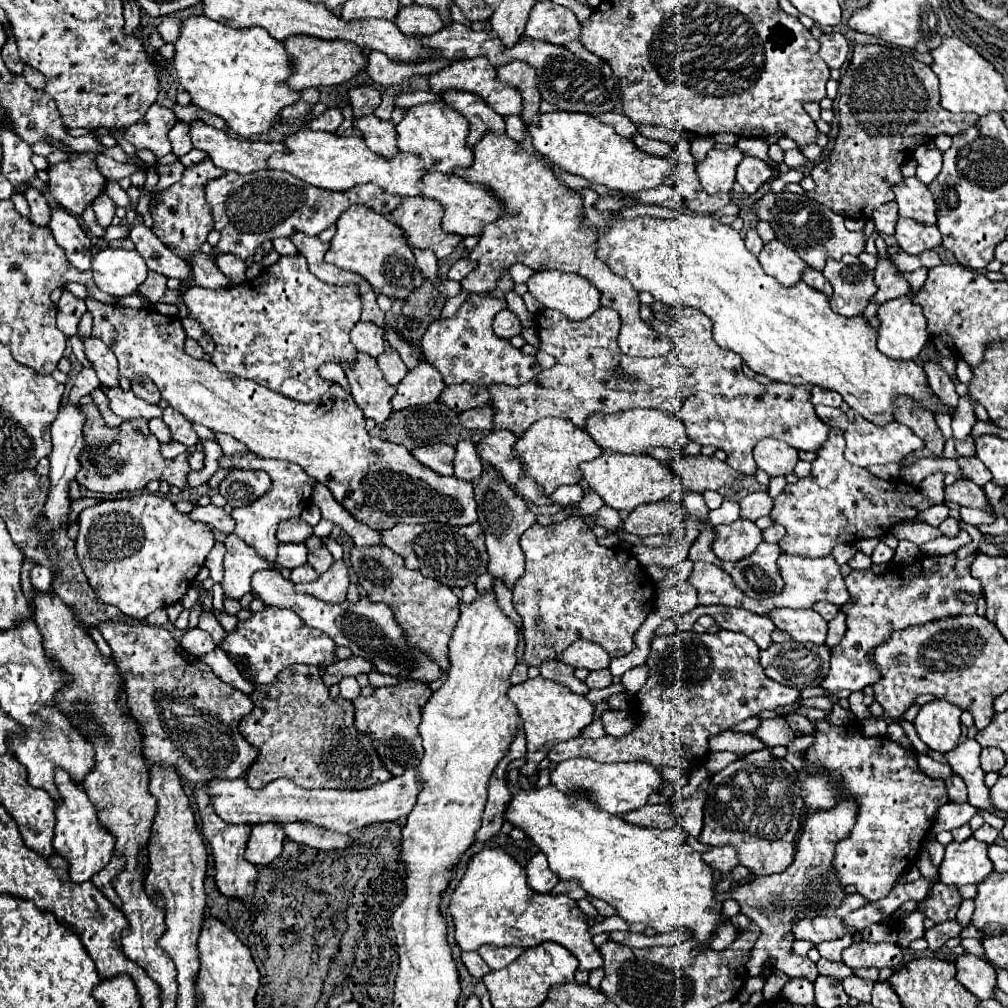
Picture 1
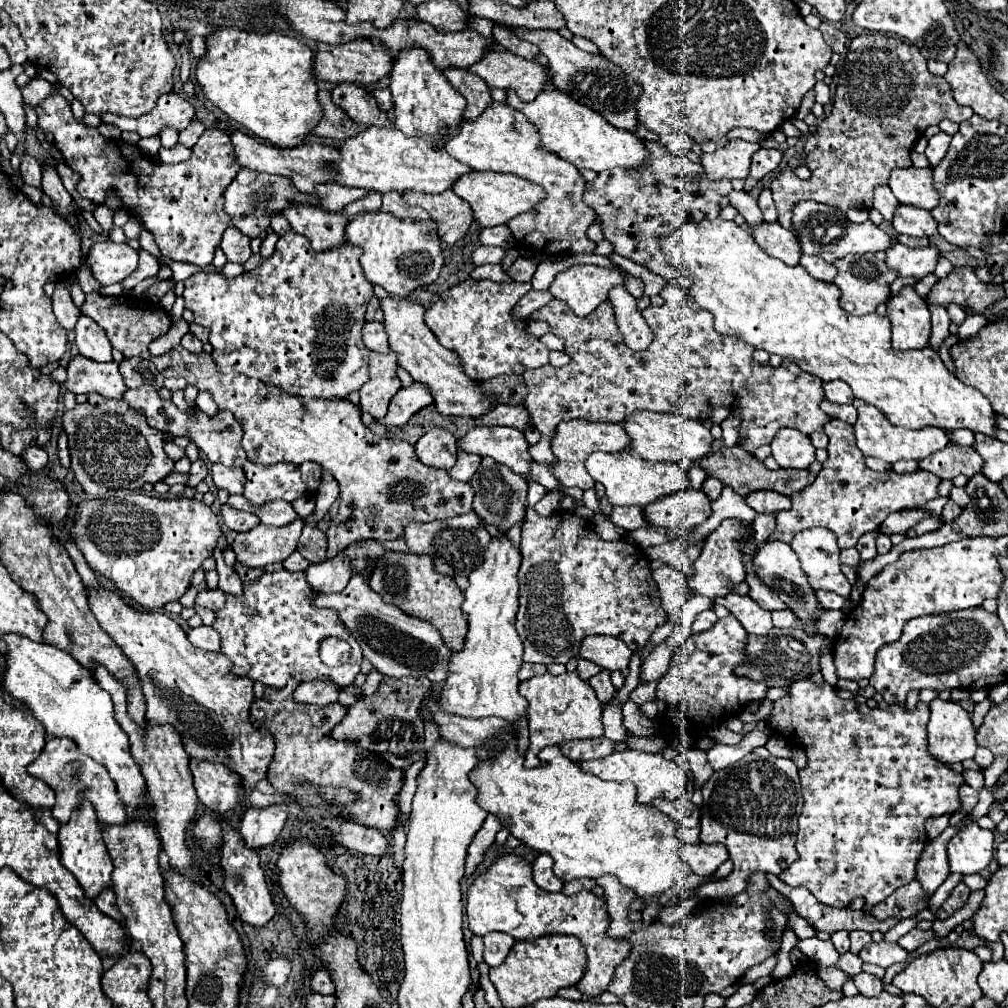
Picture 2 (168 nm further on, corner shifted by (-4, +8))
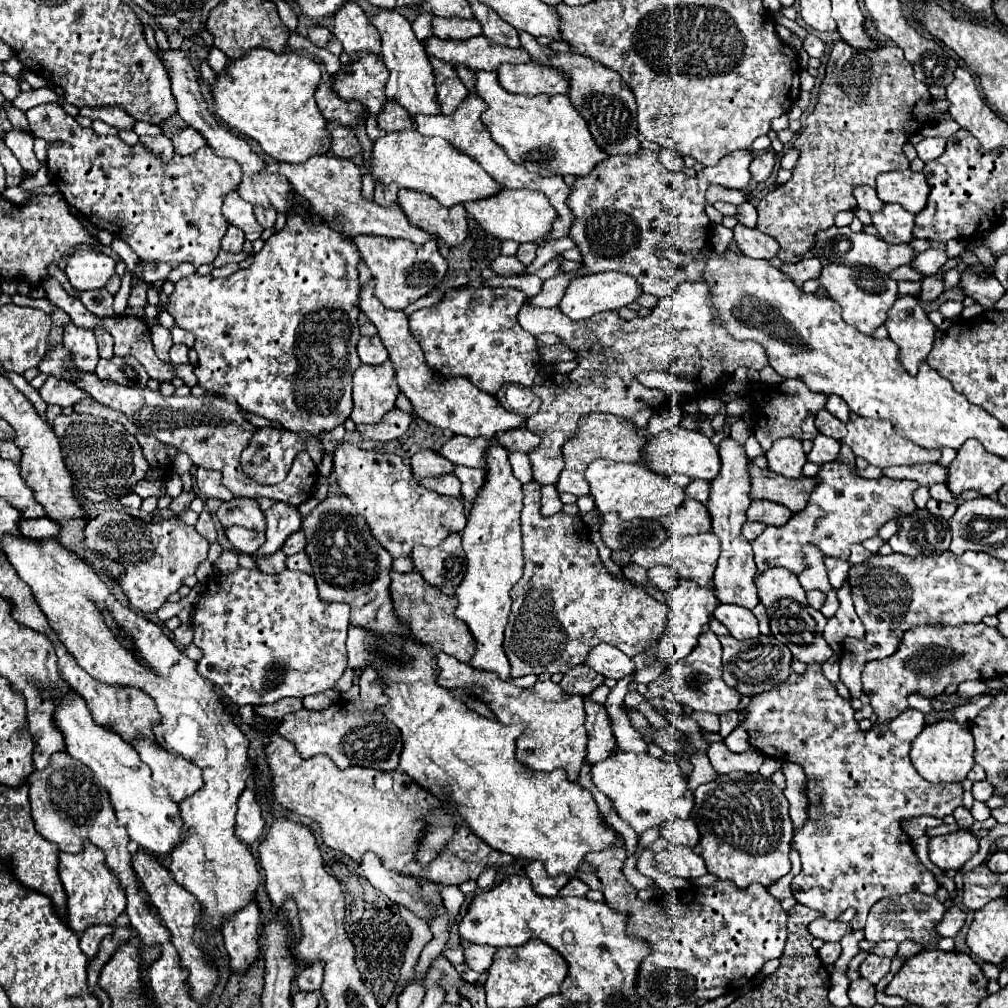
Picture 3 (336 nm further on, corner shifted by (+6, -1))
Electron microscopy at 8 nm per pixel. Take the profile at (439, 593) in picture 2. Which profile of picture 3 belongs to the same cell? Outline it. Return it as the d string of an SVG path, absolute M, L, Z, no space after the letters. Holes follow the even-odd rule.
M391 572L391 596L393 596L393 606L397 614L411 626L411 634L421 640L423 644L431 646L437 652L445 652L461 662L469 662L475 650L473 636L469 634L469 628L465 622L457 620L453 616L453 610L457 606L457 598L445 596L439 592L439 588L427 584L419 572L409 572L409 574L399 574Z

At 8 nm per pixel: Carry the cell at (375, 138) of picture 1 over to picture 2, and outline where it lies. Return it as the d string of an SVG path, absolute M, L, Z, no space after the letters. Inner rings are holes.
M339 83L333 89L333 103L339 105L355 123L361 125L377 125L377 127L393 127L387 113L375 105L375 99L361 87L351 83Z

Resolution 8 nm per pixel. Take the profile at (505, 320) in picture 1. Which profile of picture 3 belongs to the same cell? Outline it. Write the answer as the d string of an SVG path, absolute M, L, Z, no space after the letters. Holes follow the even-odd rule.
M641 148L637 154L631 154L631 156L611 156L605 162L599 162L593 168L593 172L575 180L571 194L567 198L567 204L571 206L571 212L573 212L569 238L581 250L581 256L583 256L581 270L559 272L557 276L547 278L543 282L541 292L535 298L531 298L529 304L539 306L539 308L555 308L561 302L571 278L607 272L607 270L627 272L631 276L637 276L643 292L653 294L657 298L665 298L673 294L675 268L677 268L677 286L681 282L699 282L705 270L705 262L697 264L697 258L691 258L691 254L699 250L705 252L709 244L711 222L705 214L707 186L709 186L707 182L701 182L699 178L689 178L685 172L667 172L659 164L657 154L645 148Z

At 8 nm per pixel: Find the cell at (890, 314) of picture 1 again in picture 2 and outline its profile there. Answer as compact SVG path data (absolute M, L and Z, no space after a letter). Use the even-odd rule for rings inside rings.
M903 287L887 301L887 317L893 325L895 351L927 347L931 335L929 309L913 287Z

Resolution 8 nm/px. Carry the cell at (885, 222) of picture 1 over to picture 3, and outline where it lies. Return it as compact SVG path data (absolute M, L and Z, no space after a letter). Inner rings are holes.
M855 186L853 196L857 200L857 206L871 212L871 214L881 210L881 206L883 206L883 202L877 198L877 194L875 194L875 190L871 186Z

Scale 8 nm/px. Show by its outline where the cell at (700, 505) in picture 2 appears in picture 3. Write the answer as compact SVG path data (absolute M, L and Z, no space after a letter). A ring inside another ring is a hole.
M685 500L671 516L665 516L665 526L671 534L705 534L711 530L709 510L701 502Z

